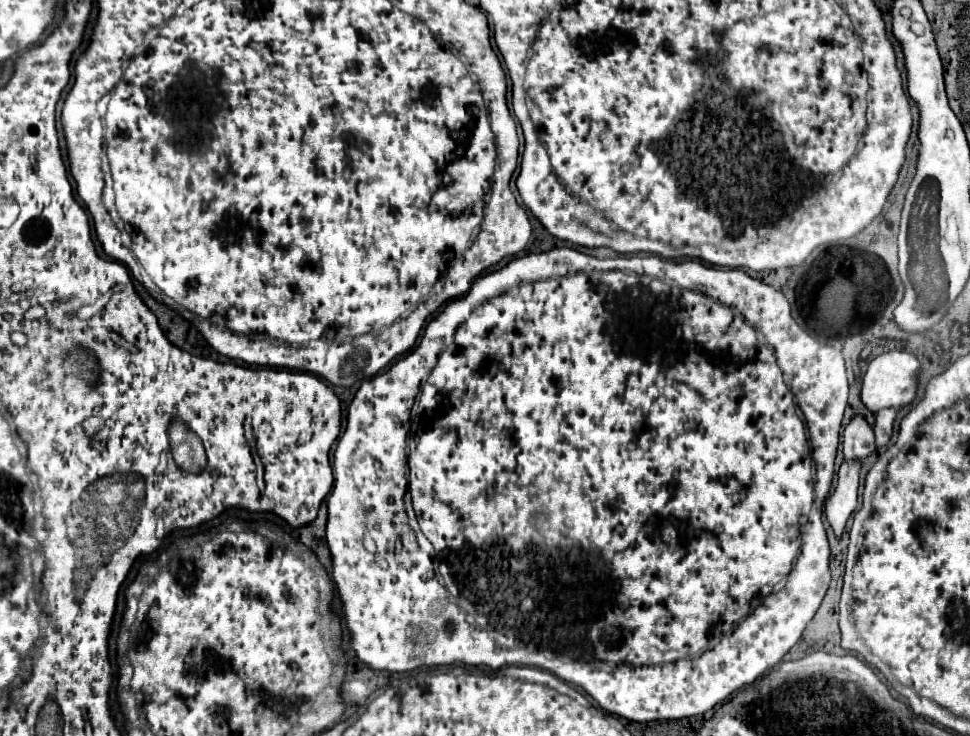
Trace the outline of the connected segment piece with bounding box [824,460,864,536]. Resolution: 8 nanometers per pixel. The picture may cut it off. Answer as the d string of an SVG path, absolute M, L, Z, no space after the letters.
M846 460L838 472L838 484L832 496L826 500L826 518L834 528L836 536L842 534L850 514L856 510L858 504L858 484L860 484L860 468L864 460Z

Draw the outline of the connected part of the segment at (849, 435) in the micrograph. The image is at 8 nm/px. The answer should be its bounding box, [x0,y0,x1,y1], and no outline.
[842,414,876,458]

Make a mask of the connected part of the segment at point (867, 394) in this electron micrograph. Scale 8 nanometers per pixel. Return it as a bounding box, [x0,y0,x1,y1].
[862,350,920,412]

